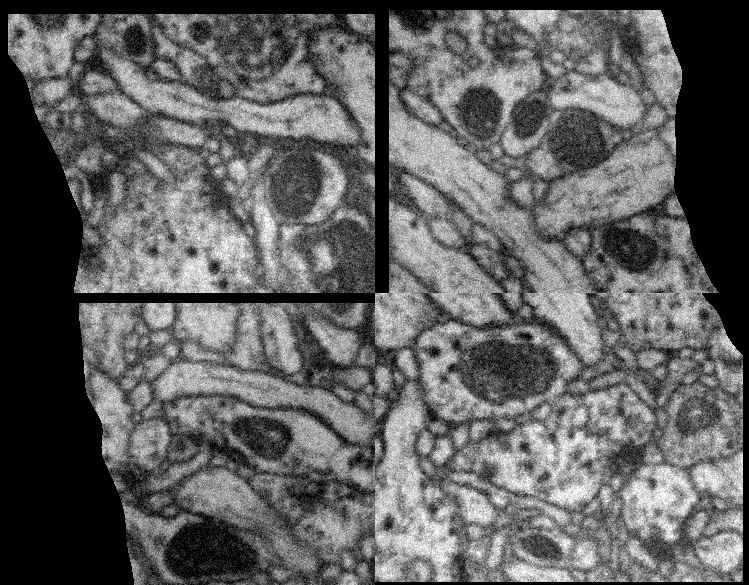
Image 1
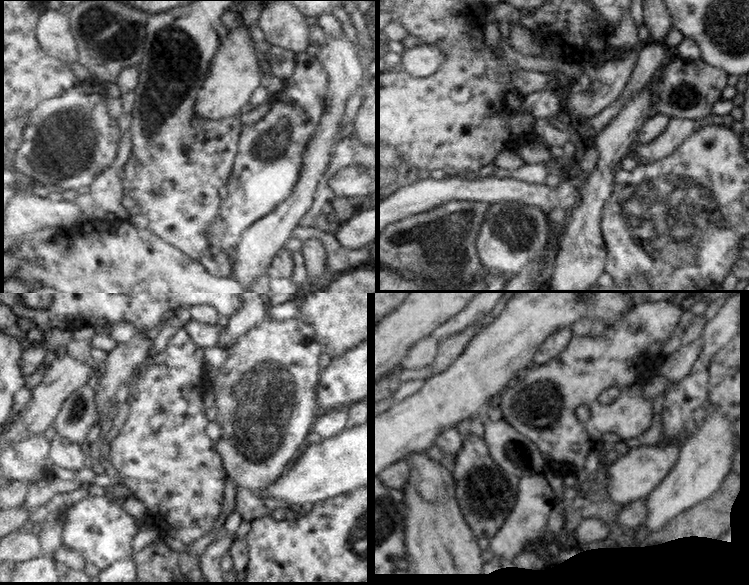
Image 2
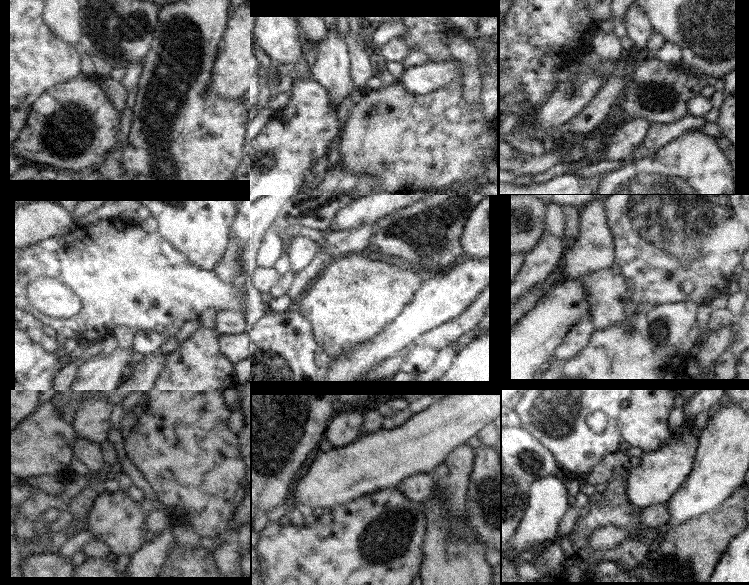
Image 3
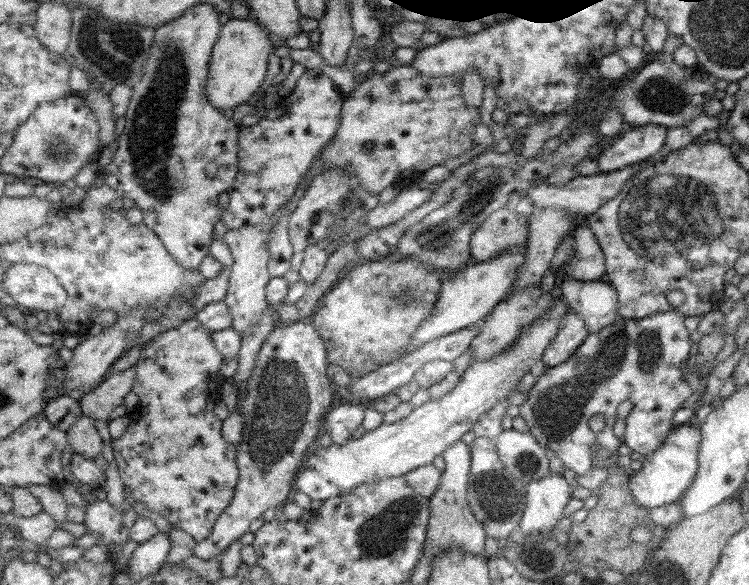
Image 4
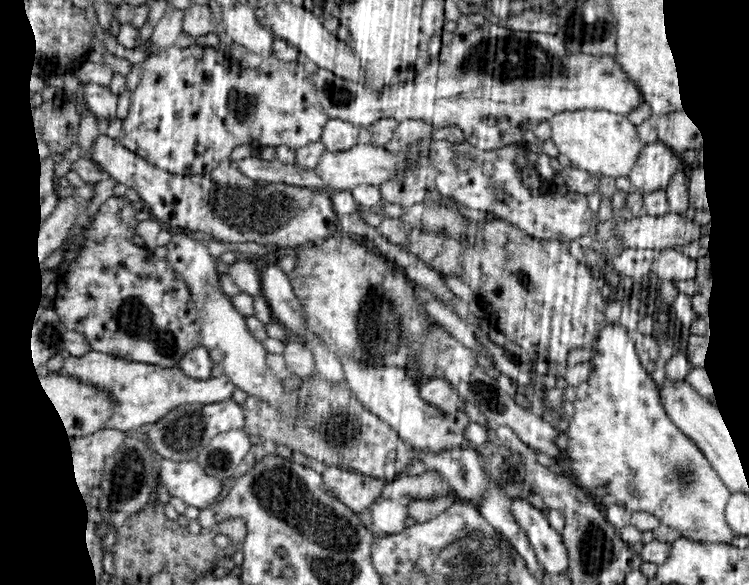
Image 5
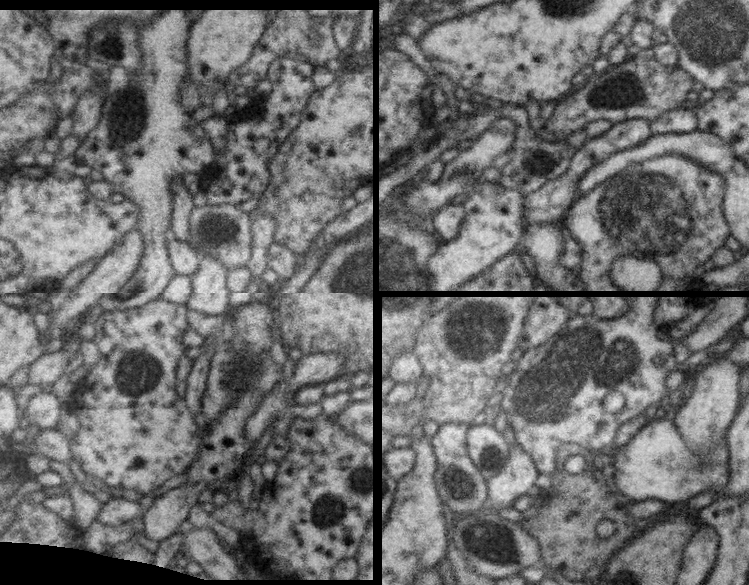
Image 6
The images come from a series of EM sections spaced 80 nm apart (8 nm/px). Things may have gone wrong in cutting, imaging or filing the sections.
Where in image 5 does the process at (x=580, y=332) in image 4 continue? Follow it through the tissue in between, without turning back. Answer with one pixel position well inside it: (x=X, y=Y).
(x=356, y=492)

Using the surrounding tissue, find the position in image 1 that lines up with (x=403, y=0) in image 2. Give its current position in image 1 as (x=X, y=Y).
(x=100, y=337)

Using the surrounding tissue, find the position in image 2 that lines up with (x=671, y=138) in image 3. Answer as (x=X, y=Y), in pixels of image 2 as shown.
(x=691, y=137)

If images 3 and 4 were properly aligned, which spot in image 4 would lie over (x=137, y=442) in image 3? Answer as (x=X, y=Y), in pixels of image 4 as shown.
(x=127, y=451)

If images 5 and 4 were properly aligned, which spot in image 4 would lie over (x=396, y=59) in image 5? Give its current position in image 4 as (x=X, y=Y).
(x=144, y=251)

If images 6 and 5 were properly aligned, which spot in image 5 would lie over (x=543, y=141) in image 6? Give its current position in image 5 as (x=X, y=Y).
(x=533, y=471)

